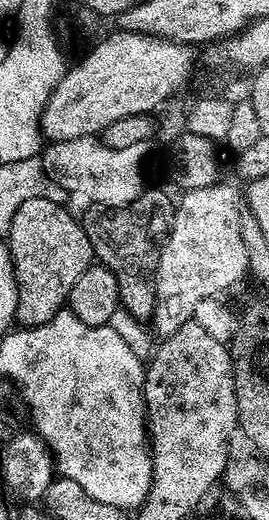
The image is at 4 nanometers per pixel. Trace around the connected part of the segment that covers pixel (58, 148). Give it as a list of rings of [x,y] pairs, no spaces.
[[[74,137],[74,141],[49,142],[42,151],[44,171],[69,196],[81,195],[97,207],[121,207],[134,201],[146,190],[144,183],[145,144],[128,149],[112,149],[100,137]]]

